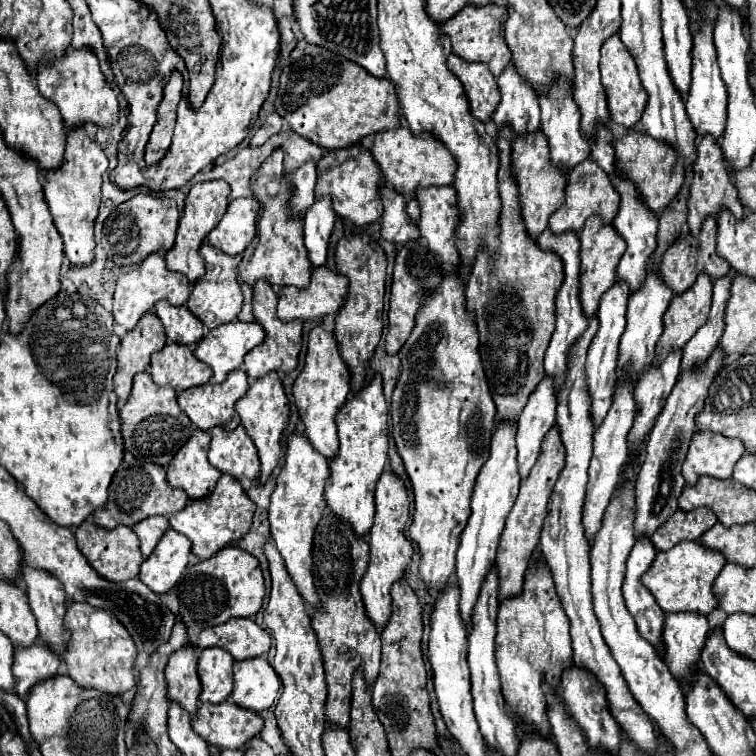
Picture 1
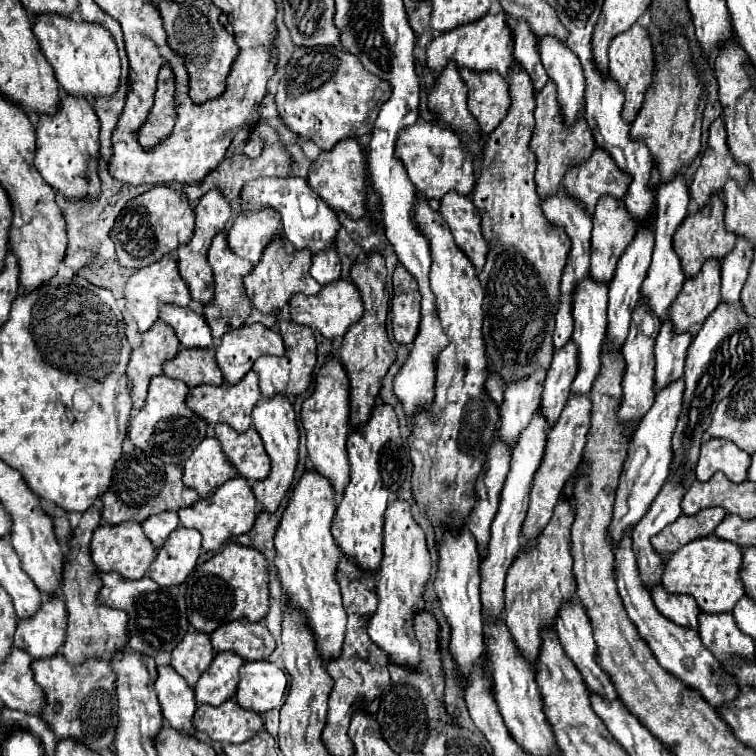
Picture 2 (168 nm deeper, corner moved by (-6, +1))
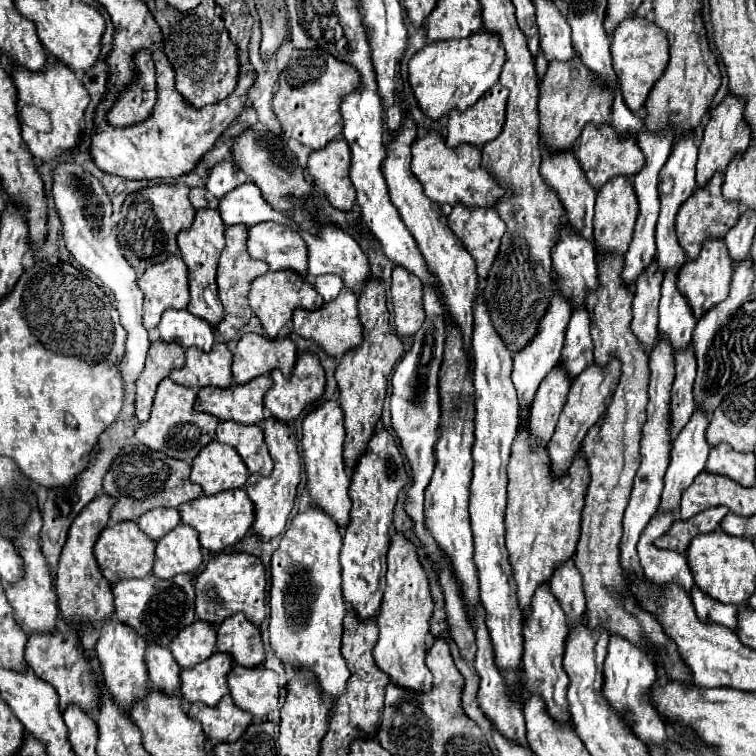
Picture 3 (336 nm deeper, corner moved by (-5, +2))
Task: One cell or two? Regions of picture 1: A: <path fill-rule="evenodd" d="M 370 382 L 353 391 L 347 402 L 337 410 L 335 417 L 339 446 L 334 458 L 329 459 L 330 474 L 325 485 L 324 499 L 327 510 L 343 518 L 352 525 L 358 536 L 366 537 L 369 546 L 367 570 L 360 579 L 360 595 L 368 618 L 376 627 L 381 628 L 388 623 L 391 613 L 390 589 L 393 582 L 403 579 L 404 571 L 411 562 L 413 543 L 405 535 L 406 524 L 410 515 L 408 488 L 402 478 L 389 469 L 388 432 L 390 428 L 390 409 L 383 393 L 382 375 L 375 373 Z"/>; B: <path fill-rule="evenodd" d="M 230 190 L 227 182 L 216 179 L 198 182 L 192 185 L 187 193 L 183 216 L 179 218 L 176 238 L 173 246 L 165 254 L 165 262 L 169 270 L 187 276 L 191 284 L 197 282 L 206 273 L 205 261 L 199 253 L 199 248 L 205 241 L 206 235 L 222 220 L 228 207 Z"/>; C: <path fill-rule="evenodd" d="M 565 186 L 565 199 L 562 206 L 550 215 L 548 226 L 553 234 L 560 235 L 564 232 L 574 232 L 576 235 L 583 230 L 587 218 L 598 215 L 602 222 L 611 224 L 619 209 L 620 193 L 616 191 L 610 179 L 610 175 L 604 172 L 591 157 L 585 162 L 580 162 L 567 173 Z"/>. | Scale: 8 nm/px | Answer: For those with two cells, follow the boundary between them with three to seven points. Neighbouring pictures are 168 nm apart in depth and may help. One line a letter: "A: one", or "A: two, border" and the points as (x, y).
A: two, border (388, 468), (379, 475), (373, 491), (374, 515), (366, 536)
B: one
C: one

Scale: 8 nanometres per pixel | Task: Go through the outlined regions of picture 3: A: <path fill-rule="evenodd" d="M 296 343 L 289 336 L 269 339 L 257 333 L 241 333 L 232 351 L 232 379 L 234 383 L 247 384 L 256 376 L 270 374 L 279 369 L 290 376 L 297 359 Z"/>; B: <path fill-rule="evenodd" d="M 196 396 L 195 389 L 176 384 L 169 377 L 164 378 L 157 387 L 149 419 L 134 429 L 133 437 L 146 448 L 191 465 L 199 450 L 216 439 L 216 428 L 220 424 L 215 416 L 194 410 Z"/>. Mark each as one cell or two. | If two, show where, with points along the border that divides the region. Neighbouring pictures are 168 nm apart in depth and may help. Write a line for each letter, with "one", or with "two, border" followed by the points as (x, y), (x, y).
A: one
B: one

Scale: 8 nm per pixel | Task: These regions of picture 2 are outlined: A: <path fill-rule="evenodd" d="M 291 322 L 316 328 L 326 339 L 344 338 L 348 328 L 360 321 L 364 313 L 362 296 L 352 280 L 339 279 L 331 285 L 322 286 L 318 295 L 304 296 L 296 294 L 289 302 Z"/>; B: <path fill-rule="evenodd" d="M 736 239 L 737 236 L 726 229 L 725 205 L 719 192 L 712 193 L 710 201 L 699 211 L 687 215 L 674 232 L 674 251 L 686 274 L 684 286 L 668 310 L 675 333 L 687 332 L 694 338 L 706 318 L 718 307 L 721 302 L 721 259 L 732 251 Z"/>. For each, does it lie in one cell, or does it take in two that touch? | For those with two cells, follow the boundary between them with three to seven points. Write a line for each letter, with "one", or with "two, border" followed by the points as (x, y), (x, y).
A: one
B: two, border (720, 260), (711, 257), (695, 274), (686, 278)

